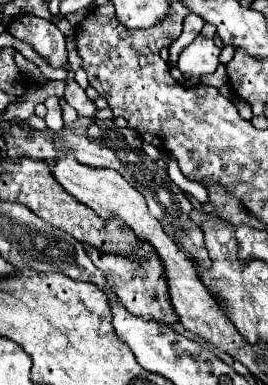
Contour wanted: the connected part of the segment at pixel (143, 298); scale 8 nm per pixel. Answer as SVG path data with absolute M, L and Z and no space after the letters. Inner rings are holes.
M141 241L141 249L137 251L137 255L133 259L123 257L123 255L107 255L97 249L87 249L87 253L89 253L91 261L105 273L105 277L107 277L109 285L113 287L115 295L119 297L119 301L133 315L139 315L143 319L155 319L155 321L167 323L167 325L177 321L177 313L169 305L169 293L167 293L167 285L165 285L163 265L149 243Z

